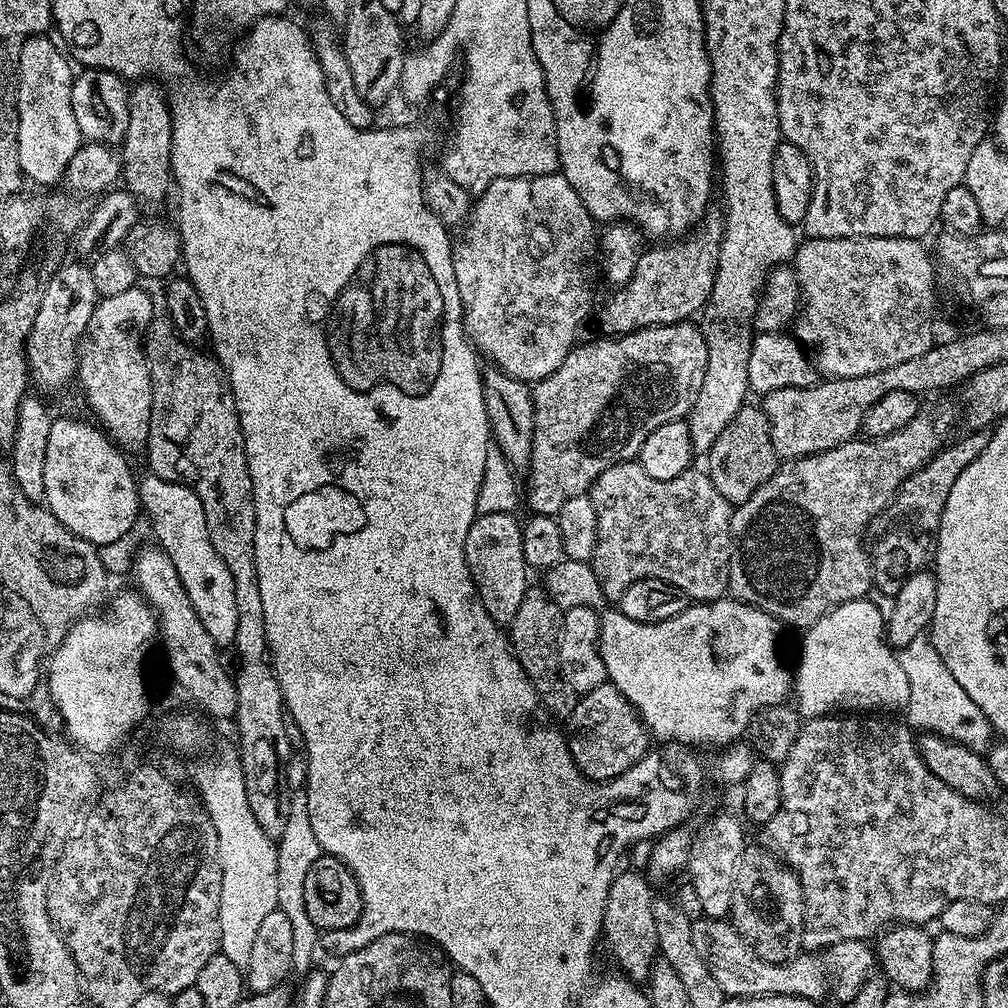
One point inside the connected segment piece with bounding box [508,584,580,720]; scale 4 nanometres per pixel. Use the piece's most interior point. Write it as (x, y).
(534, 631)

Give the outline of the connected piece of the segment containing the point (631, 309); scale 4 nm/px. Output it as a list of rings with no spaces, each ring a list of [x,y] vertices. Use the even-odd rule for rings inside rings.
[[[709,210],[704,213],[704,219],[695,229],[687,233],[686,238],[675,242],[664,242],[660,248],[641,251],[640,261],[630,278],[623,286],[617,287],[616,292],[604,305],[599,305],[601,333],[609,337],[627,336],[630,332],[637,332],[643,328],[656,328],[659,324],[682,324],[693,319],[692,315],[703,313],[708,299],[712,297],[714,278],[718,270],[718,254],[720,243],[724,237],[724,217],[719,211]]]

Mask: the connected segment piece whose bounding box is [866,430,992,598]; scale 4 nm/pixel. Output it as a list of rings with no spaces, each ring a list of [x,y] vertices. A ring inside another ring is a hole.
[[[972,430],[964,435],[968,436],[961,440],[953,439],[947,446],[941,447],[928,463],[906,478],[896,491],[896,497],[868,525],[866,547],[872,567],[872,583],[877,593],[885,592],[885,597],[894,597],[908,578],[929,567],[950,489],[954,482],[958,482],[958,474],[962,474],[962,470],[966,470],[966,466],[970,466],[970,462],[974,462],[982,450],[986,450],[986,442],[990,442],[992,432]]]

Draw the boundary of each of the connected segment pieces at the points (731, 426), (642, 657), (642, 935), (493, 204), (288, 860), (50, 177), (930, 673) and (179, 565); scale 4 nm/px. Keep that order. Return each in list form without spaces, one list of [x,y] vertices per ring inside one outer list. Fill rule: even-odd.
[[[745,403],[744,407],[730,418],[726,430],[718,434],[718,442],[707,452],[706,471],[710,482],[714,482],[714,490],[722,494],[729,504],[735,506],[746,502],[758,486],[762,486],[776,473],[778,457],[771,442],[770,422],[764,413],[763,407]]]
[[[731,598],[689,603],[688,608],[679,612],[674,618],[657,624],[634,622],[618,610],[612,610],[612,612],[604,610],[600,612],[600,656],[604,660],[610,683],[631,702],[632,707],[639,712],[644,727],[655,739],[657,736],[657,741],[685,746],[713,744],[714,747],[723,749],[725,746],[737,743],[747,733],[749,722],[754,718],[754,714],[758,714],[760,708],[785,703],[793,691],[793,677],[790,675],[789,669],[788,672],[784,669],[784,664],[780,661],[780,652],[776,649],[776,639],[779,638],[780,631],[782,631],[781,625],[770,614],[766,614],[761,608],[755,608],[744,604],[741,600]]]
[[[621,871],[613,878],[606,898],[602,933],[603,947],[608,947],[609,954],[616,959],[616,964],[620,967],[617,969],[633,982],[647,981],[650,970],[658,959],[652,913],[654,891],[652,892],[651,886],[648,885],[649,877],[643,871],[640,872]]]
[[[553,174],[551,176],[515,176],[514,178],[498,178],[494,182],[490,182],[490,186],[484,192],[479,193],[475,197],[474,203],[470,208],[470,219],[467,221],[466,227],[463,229],[464,241],[457,243],[452,250],[452,261],[454,262],[454,278],[458,282],[458,294],[460,301],[464,307],[464,330],[465,333],[474,345],[477,353],[485,361],[491,362],[495,367],[499,368],[501,372],[505,372],[510,378],[518,378],[525,382],[535,382],[544,380],[550,374],[554,374],[554,370],[558,370],[558,366],[562,366],[562,362],[566,362],[566,354],[570,354],[574,345],[577,343],[578,337],[576,335],[580,332],[580,327],[588,320],[588,315],[593,315],[594,304],[592,308],[592,259],[595,261],[598,256],[598,224],[592,219],[591,214],[586,210],[586,206],[582,202],[582,198],[578,198],[578,194],[574,190],[574,186],[570,186],[570,182],[563,176],[563,174]]]
[[[306,795],[292,796],[290,806],[290,819],[286,822],[286,834],[276,844],[278,854],[278,902],[277,909],[285,914],[293,930],[293,955],[291,958],[292,972],[300,976],[307,975],[313,969],[314,952],[319,947],[320,930],[316,927],[310,916],[306,913],[305,890],[306,874],[310,874],[310,866],[318,862],[322,849],[314,829],[310,827],[310,810],[306,806]]]
[[[44,34],[32,36],[22,46],[22,54],[18,58],[18,70],[16,71],[18,77],[16,90],[18,162],[21,173],[27,179],[29,176],[34,183],[59,185],[66,174],[66,166],[70,166],[70,158],[74,158],[74,154],[80,149],[82,137],[78,130],[78,122],[74,118],[74,106],[72,105],[73,65],[63,51],[60,53],[56,49],[57,41],[47,40],[48,38]]]
[[[927,635],[914,638],[910,646],[899,649],[900,665],[906,673],[906,682],[910,682],[910,702],[906,709],[907,723],[913,729],[923,730],[933,736],[941,736],[943,740],[955,740],[957,744],[965,744],[975,752],[987,753],[994,740],[992,723],[970,702],[970,694],[958,686],[954,674],[946,670],[946,662],[934,650],[931,639]]]
[[[145,474],[138,480],[140,489],[140,507],[143,515],[148,516],[148,524],[156,535],[155,543],[174,562],[174,570],[178,570],[178,578],[182,578],[182,586],[186,586],[186,594],[190,594],[190,606],[194,606],[194,614],[206,626],[206,634],[217,646],[234,645],[234,634],[238,634],[238,605],[234,602],[234,578],[230,570],[226,570],[226,562],[218,558],[218,550],[214,550],[214,542],[210,542],[210,530],[206,530],[206,514],[202,510],[202,502],[198,494],[194,494],[185,484],[170,484],[160,476]]]

